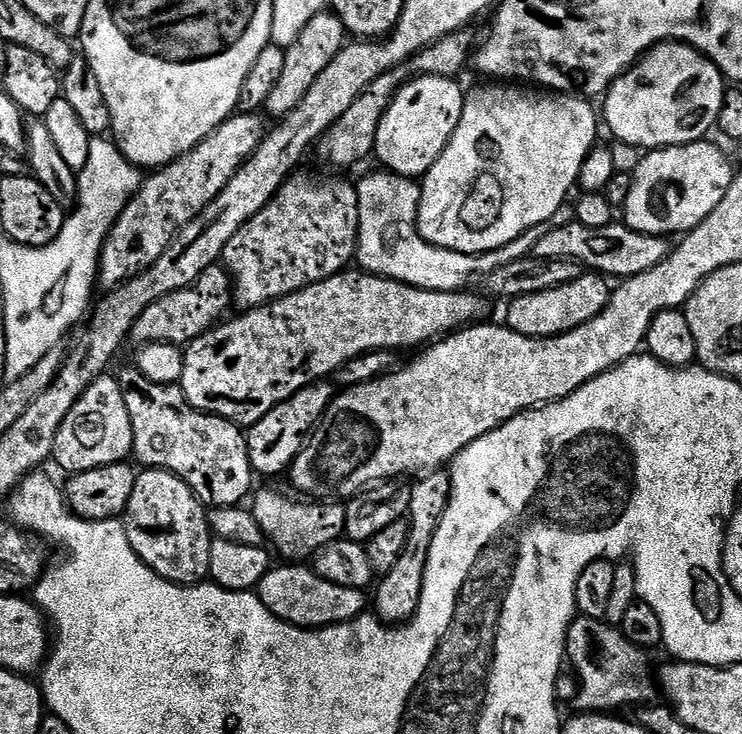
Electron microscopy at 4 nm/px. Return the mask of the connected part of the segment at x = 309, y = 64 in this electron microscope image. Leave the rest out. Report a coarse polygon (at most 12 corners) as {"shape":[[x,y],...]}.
{"shape":[[325,10],[284,49],[269,117],[288,116],[344,49],[344,24]]}

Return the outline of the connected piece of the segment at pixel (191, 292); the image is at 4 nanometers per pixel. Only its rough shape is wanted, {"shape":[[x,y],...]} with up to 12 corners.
{"shape":[[208,268],[158,298],[134,322],[131,343],[187,346],[221,323],[234,281]]}

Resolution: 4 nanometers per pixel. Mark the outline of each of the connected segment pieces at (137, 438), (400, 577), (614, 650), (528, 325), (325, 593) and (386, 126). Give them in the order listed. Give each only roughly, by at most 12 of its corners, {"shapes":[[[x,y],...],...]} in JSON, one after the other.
{"shapes":[[[134,366],[118,379],[144,468],[209,509],[249,499],[241,425]],[[444,470],[411,485],[410,534],[379,577],[374,615],[406,625],[422,598],[430,542],[446,514]],[[577,615],[567,643],[604,644],[580,668],[578,714],[648,706],[649,653],[619,627]],[[582,274],[566,286],[517,296],[507,327],[561,336],[610,299],[609,281]],[[300,562],[269,568],[258,589],[296,628],[351,624],[361,589],[334,586]],[[447,76],[396,91],[374,156],[423,178],[462,118],[466,92]]]}

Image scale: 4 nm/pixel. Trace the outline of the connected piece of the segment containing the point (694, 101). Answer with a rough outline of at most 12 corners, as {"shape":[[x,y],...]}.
{"shape":[[687,44],[651,48],[602,116],[639,150],[697,144],[724,77]]}

